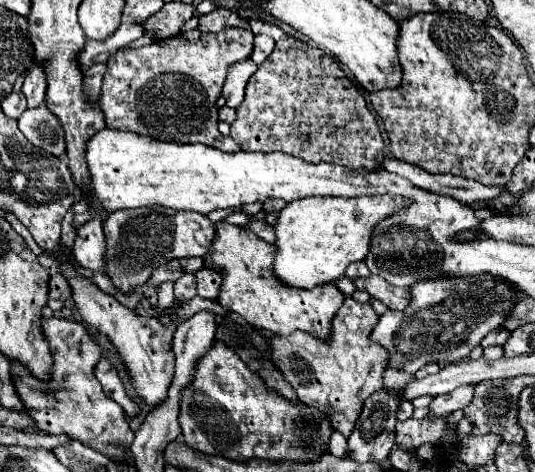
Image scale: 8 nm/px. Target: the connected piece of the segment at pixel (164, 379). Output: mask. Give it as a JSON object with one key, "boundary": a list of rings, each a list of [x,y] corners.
{"boundary":[[[61,262],[61,270],[73,288],[73,302],[75,302],[79,314],[83,316],[83,320],[89,326],[93,326],[99,332],[109,336],[109,340],[121,354],[121,360],[125,362],[125,366],[131,374],[133,388],[137,390],[139,396],[145,398],[145,402],[149,404],[149,410],[155,408],[155,404],[159,404],[163,400],[163,396],[167,396],[167,388],[169,388],[171,376],[173,376],[173,364],[175,364],[175,356],[171,350],[173,328],[161,324],[155,316],[151,316],[151,318],[137,316],[133,310],[129,310],[121,302],[117,302],[113,296],[101,292],[93,282],[79,276],[71,264]]]}

